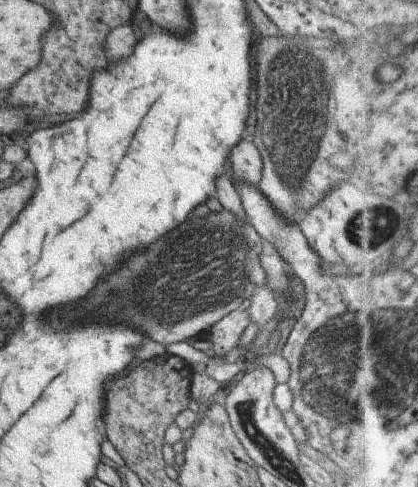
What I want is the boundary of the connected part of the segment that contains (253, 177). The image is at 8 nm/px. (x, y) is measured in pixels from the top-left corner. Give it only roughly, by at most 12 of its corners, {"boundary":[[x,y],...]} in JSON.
{"boundary":[[253,143],[233,148],[231,172],[258,188],[263,160]]}

